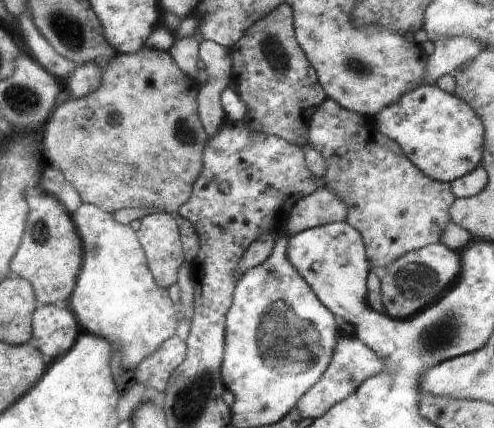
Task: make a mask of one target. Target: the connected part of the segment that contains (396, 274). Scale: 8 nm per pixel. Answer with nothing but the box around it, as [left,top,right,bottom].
[380,242,461,320]

